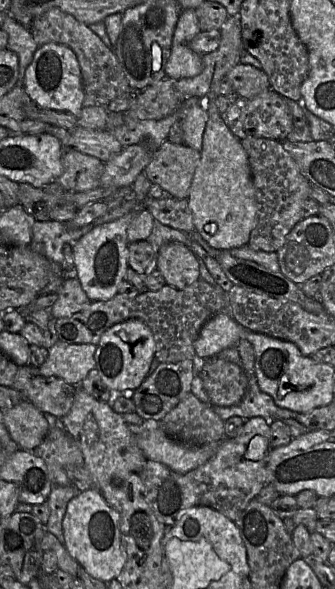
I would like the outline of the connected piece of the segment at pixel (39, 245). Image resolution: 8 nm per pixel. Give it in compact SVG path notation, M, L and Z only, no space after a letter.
M54 220L45 222L32 221L32 242L30 247L45 256L52 264L60 267L63 271L62 264L64 261L63 247L66 244L73 244L83 235L93 229L93 223L81 228L69 226L69 223L62 223Z

